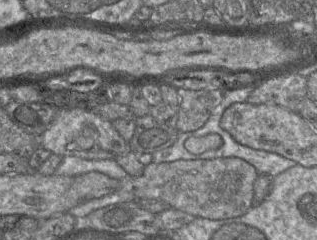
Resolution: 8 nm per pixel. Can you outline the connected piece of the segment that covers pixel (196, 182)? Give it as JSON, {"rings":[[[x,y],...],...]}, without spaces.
{"rings":[[[237,157],[151,162],[141,176],[132,177],[132,193],[137,200],[160,200],[195,217],[229,219],[242,216],[254,205],[254,182],[258,175],[251,164]]]}

